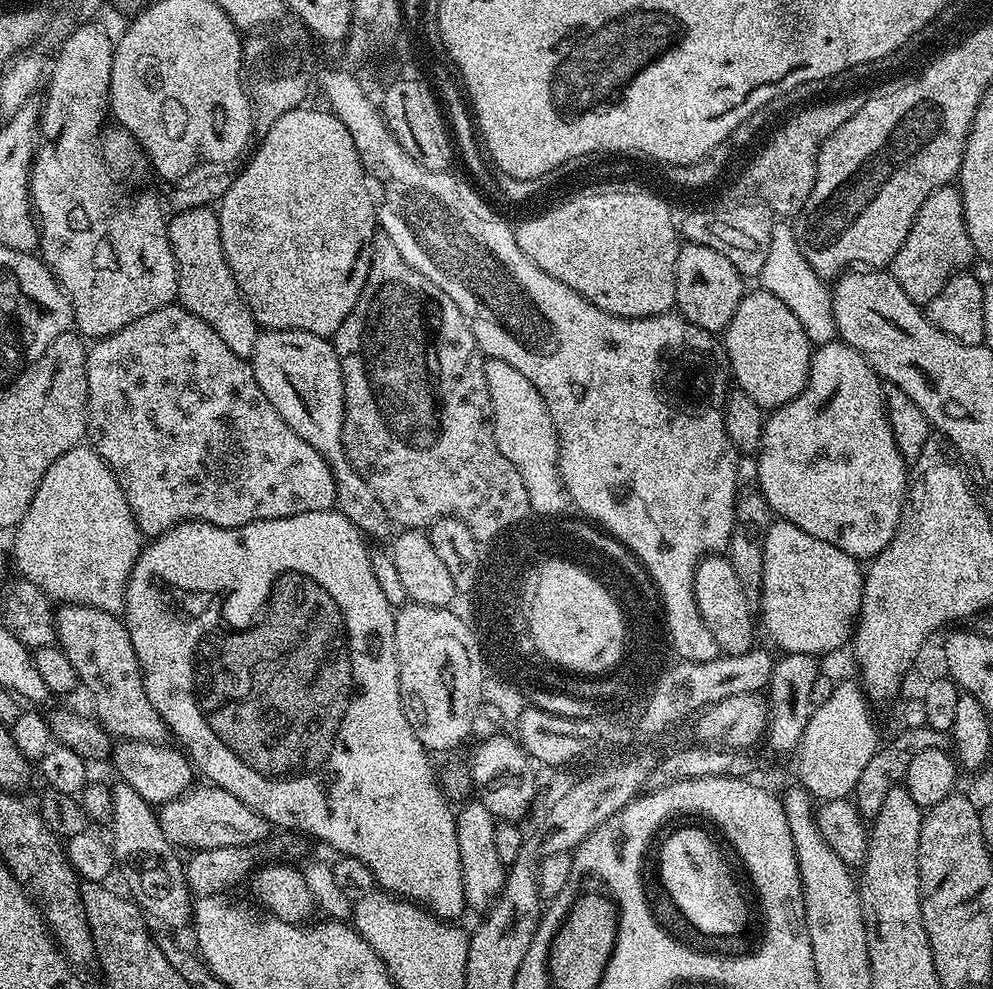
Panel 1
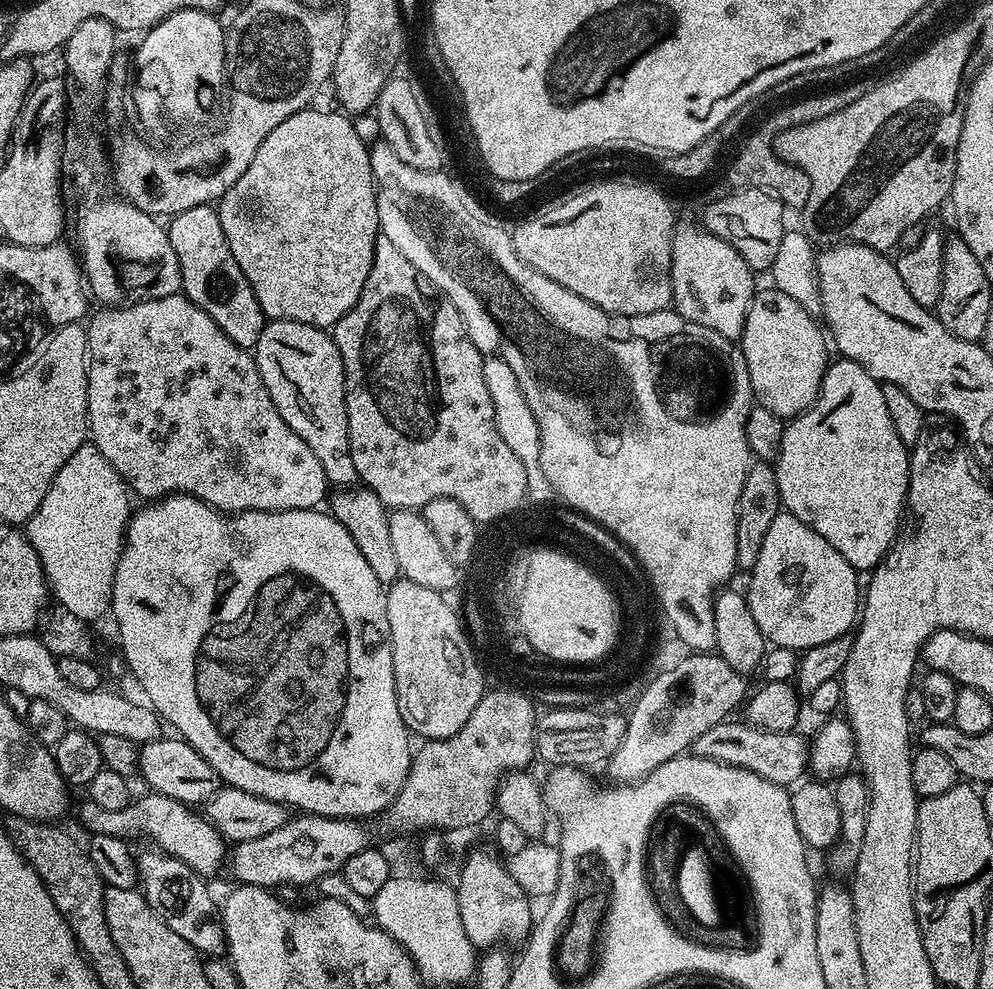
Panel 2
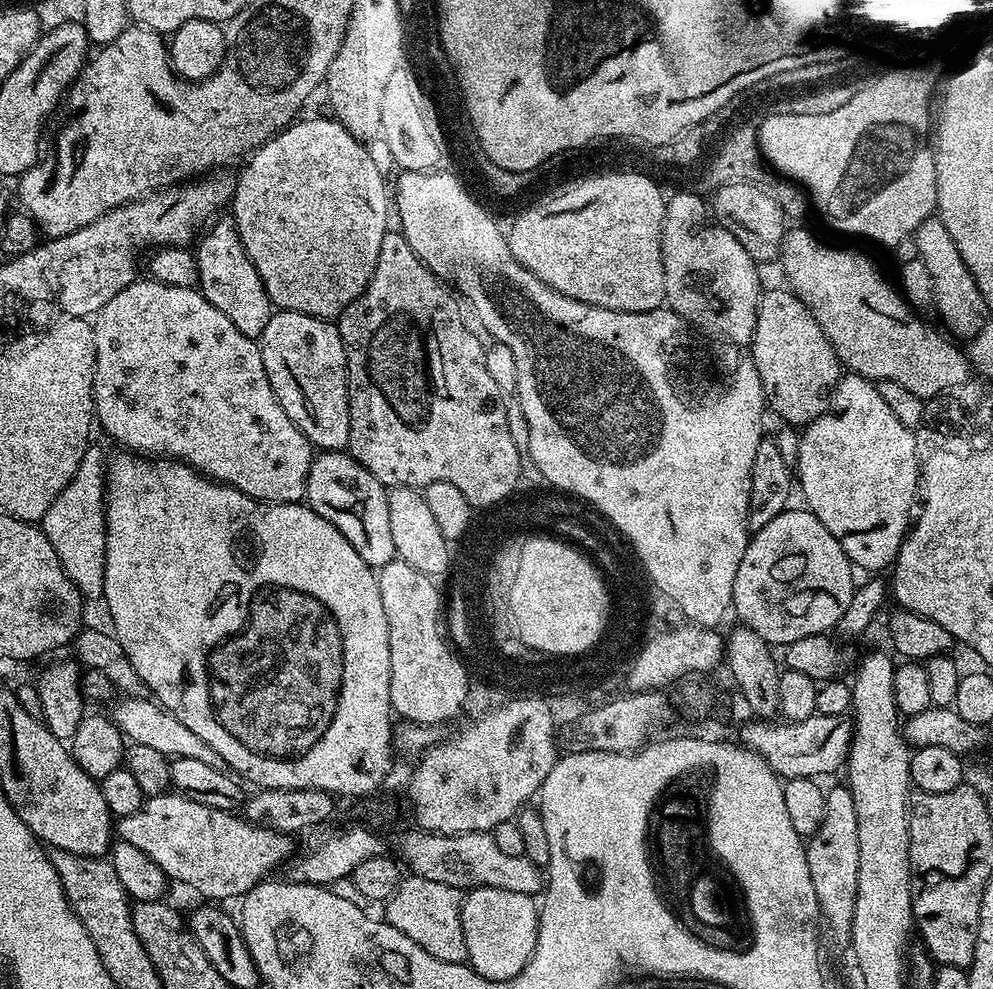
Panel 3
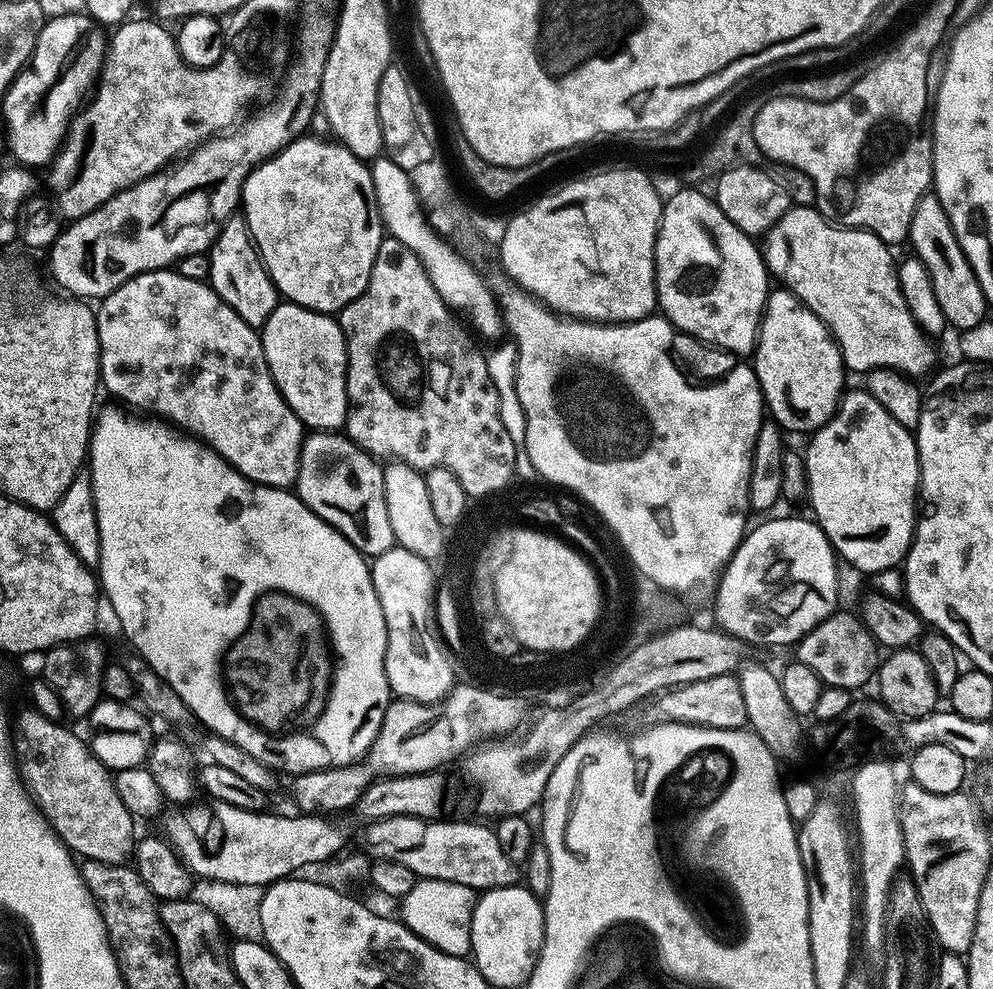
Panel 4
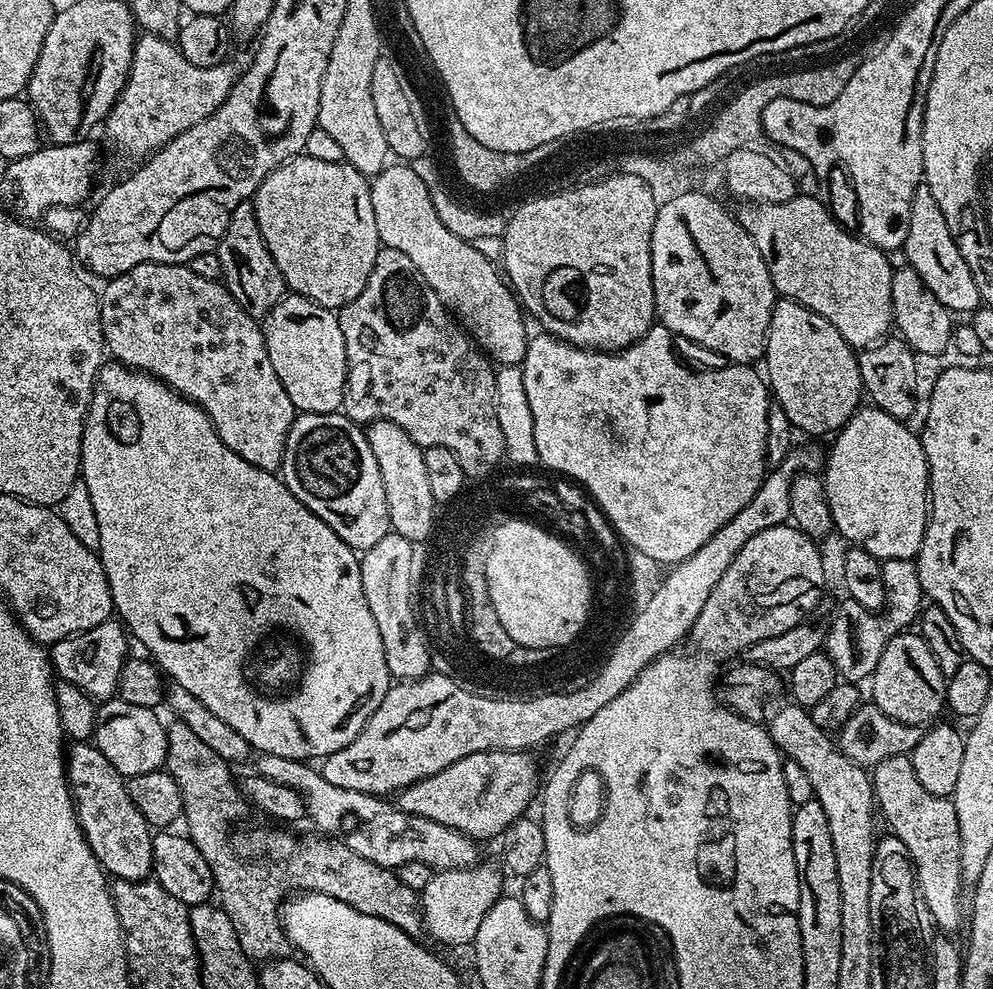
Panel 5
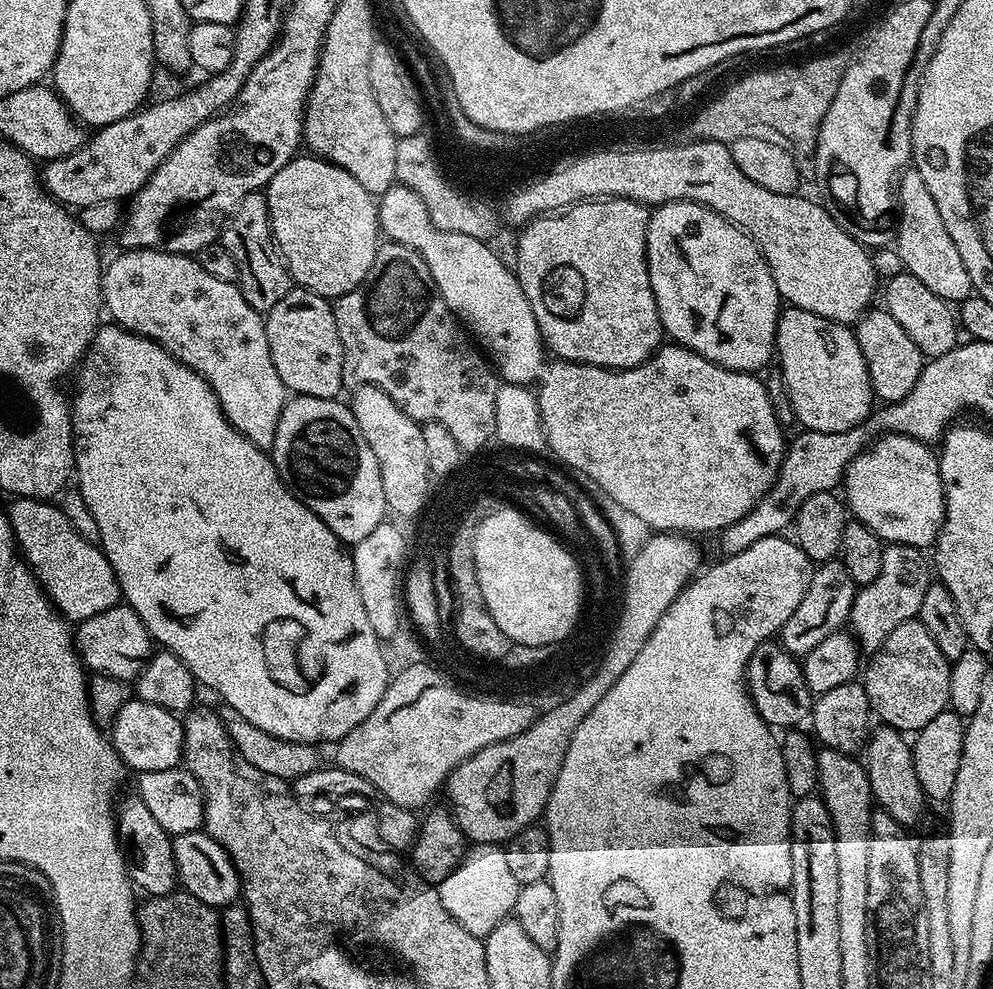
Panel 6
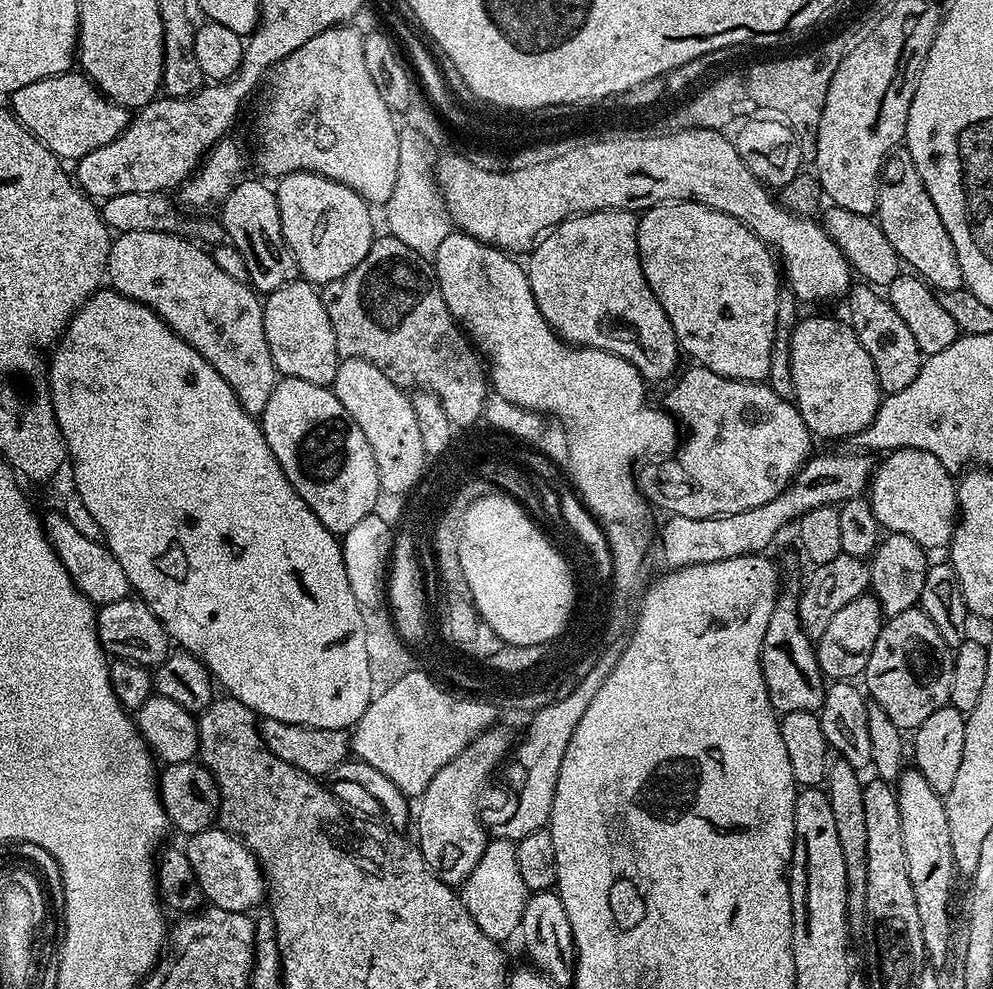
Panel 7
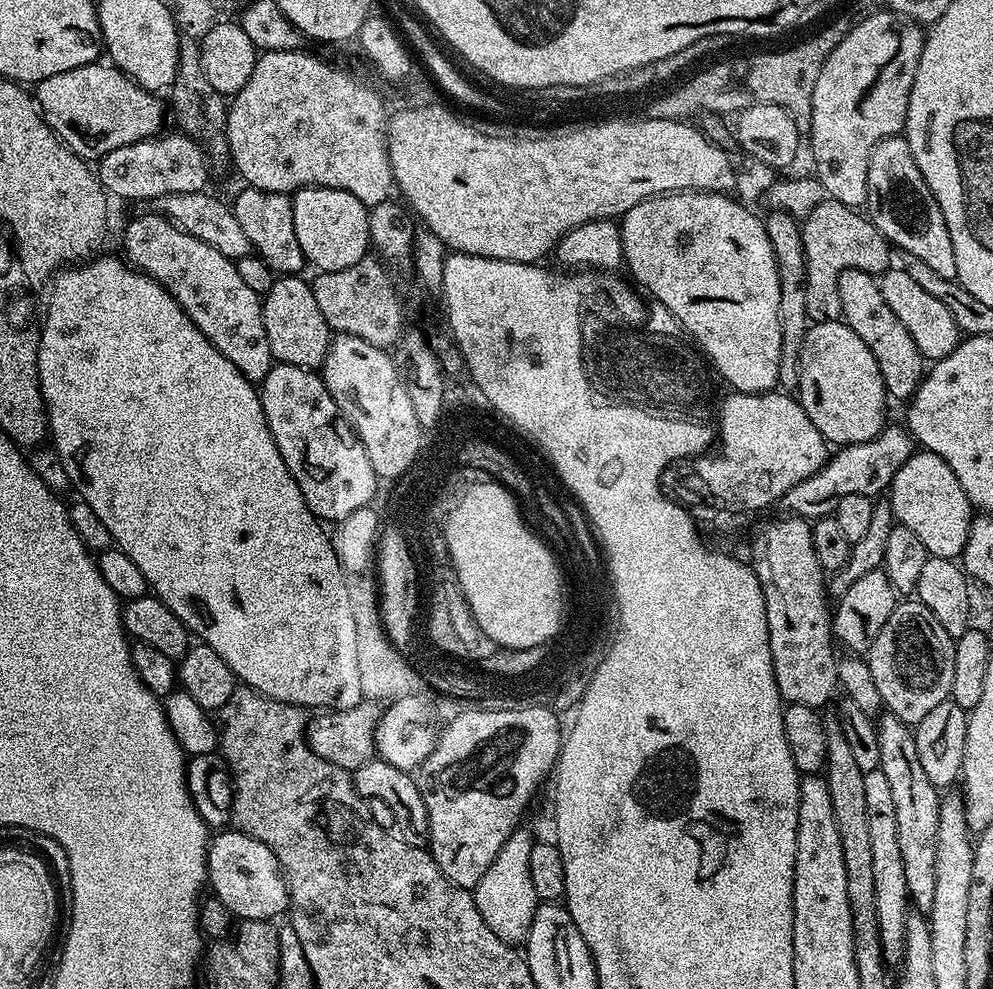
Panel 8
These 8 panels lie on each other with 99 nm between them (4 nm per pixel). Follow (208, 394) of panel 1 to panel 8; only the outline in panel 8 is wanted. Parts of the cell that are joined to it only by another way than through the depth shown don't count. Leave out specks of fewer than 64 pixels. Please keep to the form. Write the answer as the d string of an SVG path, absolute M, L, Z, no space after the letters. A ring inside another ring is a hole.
M145 212L145 216L134 217L124 228L123 255L127 263L157 280L182 306L194 326L242 370L246 379L263 380L272 368L274 357L266 338L262 297L242 282L235 260L218 254L214 246L206 246L206 242L194 238L194 234L183 232L160 213Z

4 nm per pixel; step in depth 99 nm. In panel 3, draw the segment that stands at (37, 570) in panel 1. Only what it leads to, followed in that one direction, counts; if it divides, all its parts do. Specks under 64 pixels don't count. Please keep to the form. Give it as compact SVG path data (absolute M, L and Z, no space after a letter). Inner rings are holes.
M90 446L82 454L82 462L78 462L74 478L70 478L70 482L66 482L54 502L50 502L50 510L46 510L42 521L46 538L50 546L54 546L54 554L58 554L58 562L62 562L62 570L66 570L81 596L89 601L99 601L104 594L108 529L104 517L105 499L106 456L103 456L96 446Z

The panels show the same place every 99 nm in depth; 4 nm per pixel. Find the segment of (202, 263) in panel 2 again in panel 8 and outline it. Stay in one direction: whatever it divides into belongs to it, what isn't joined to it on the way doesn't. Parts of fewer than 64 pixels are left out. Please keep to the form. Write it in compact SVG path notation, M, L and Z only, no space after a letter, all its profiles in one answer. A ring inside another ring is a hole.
M247 186L241 187L236 201L230 207L234 218L238 218L246 238L250 238L253 253L261 256L276 274L300 274L306 268L302 246L298 246L298 234L294 234L294 210L292 197L287 192L271 192Z

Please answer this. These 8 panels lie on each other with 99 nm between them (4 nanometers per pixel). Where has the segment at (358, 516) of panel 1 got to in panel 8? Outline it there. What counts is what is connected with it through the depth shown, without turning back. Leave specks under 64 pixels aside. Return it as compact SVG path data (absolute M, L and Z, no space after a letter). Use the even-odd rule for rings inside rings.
M280 274L273 279L270 290L262 298L264 325L268 345L279 363L316 370L328 353L330 329L326 318L322 318L322 310L318 310L311 283L304 278L300 274Z

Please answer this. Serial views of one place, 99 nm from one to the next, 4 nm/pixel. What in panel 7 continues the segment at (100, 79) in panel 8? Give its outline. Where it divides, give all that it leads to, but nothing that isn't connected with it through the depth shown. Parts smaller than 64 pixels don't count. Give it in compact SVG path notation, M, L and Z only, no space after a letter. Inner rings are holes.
M76 70L30 82L30 86L14 90L10 100L10 111L16 121L64 162L81 160L90 150L114 142L130 119L129 109L102 95L87 76Z

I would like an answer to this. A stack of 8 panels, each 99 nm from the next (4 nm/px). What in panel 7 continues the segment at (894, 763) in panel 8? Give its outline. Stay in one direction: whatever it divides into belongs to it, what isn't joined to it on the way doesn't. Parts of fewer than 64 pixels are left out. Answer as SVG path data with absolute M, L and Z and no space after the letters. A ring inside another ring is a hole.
M915 766L905 767L898 783L895 785L898 798L898 814L902 814L902 842L906 846L906 863L910 865L910 882L914 886L914 898L918 898L918 915L922 917L922 946L927 963L933 969L947 965L950 960L954 927L952 928L952 912L948 907L952 904L952 882L958 878L954 850L950 850L950 822L946 822L946 806L944 796L922 778Z

